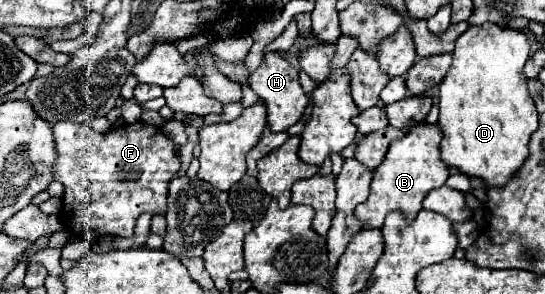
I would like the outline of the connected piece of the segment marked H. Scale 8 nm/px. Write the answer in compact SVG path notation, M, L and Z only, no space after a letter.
M265 53L261 65L247 79L249 87L257 93L257 97L267 107L267 127L273 133L287 131L291 125L295 125L305 115L309 97L303 93L297 79L299 79L299 73L291 67L291 63L281 53Z

